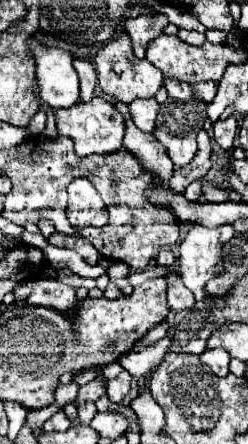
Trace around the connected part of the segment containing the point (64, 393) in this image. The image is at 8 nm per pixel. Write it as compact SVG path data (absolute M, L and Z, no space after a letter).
M75 382L59 384L57 390L55 390L55 402L57 402L59 406L65 406L65 404L69 404L69 402L75 402L77 390L79 390L79 386L77 386Z

